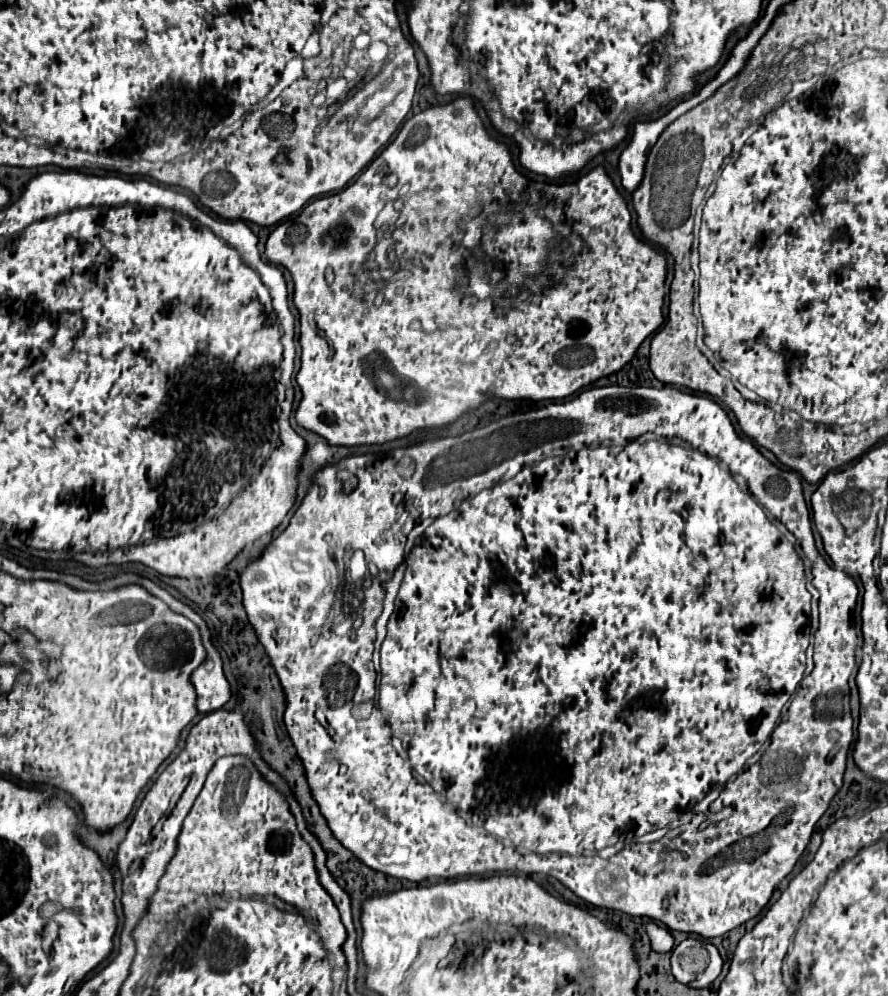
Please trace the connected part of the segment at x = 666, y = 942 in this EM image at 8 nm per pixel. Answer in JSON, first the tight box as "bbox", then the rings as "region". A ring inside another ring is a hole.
{"bbox":[644,922,674,952],"region":[[[654,922],[644,924],[644,928],[646,928],[646,934],[650,938],[650,944],[652,944],[652,948],[656,952],[670,952],[672,950],[674,938],[670,936],[670,932],[666,928],[662,928],[662,926],[654,924]]]}

